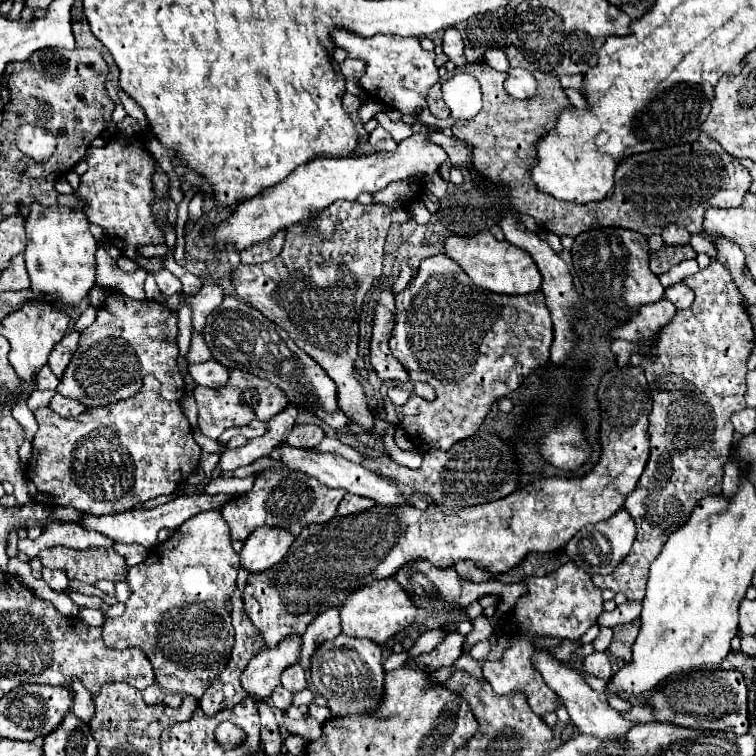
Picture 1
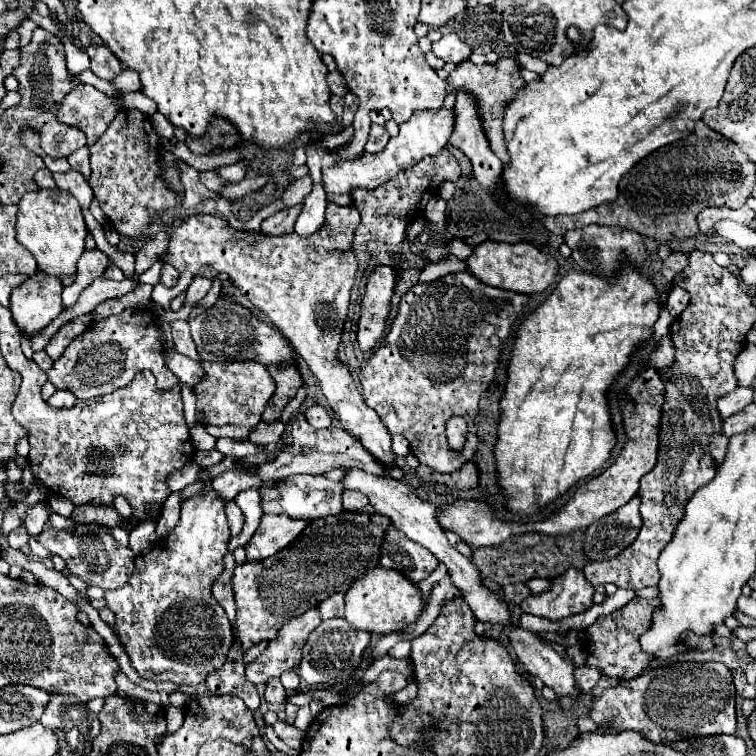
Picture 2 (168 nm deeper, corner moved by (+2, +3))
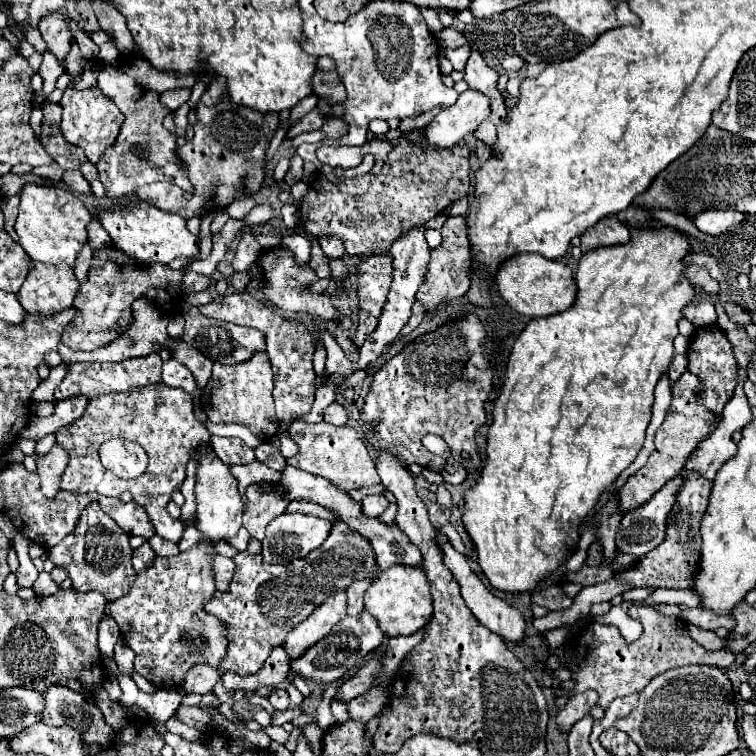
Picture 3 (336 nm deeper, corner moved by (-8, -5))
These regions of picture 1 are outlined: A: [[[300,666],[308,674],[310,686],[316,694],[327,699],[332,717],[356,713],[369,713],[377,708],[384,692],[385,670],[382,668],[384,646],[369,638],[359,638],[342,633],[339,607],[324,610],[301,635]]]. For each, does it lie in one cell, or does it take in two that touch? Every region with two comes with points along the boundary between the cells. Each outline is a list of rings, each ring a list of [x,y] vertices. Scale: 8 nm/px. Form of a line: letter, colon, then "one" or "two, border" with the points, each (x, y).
A: two, border (341, 633), (337, 633), (331, 638), (326, 638), (316, 646), (308, 662), (308, 673)

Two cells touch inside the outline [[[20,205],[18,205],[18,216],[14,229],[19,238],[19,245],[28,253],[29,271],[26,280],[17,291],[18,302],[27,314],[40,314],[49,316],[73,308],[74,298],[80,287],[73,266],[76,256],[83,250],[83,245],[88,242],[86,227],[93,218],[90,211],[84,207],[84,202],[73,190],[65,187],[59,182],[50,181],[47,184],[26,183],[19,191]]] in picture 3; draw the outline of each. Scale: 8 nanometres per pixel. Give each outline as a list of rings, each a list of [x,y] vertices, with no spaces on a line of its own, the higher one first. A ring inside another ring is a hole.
[[[53,181],[43,185],[26,183],[19,192],[20,205],[14,223],[19,245],[33,261],[75,266],[76,256],[88,242],[86,227],[93,218],[82,199],[65,185]]]
[[[30,259],[26,280],[17,291],[18,302],[27,314],[59,314],[73,308],[80,284],[73,266],[49,265]]]

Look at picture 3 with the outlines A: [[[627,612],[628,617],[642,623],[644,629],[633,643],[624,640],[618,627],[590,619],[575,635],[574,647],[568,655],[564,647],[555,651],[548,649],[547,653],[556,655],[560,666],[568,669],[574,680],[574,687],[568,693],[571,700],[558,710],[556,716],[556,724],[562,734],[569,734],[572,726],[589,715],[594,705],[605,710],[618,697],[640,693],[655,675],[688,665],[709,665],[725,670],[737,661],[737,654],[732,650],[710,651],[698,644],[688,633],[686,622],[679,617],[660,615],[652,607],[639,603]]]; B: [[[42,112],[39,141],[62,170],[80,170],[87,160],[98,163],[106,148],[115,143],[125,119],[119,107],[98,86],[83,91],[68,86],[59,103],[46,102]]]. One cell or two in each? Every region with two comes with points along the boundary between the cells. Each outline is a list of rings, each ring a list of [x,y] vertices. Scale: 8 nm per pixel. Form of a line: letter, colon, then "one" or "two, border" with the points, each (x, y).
A: two, border (570, 698), (574, 694), (592, 689), (597, 695), (595, 704)
B: two, border (59, 103), (61, 133), (67, 140), (75, 144), (85, 154), (87, 159)

